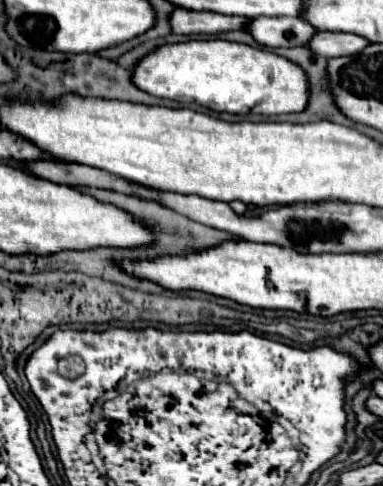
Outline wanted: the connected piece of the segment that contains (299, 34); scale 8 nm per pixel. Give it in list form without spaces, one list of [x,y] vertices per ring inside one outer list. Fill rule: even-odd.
[[[258,17],[248,31],[266,47],[306,47],[318,29],[298,17]]]

